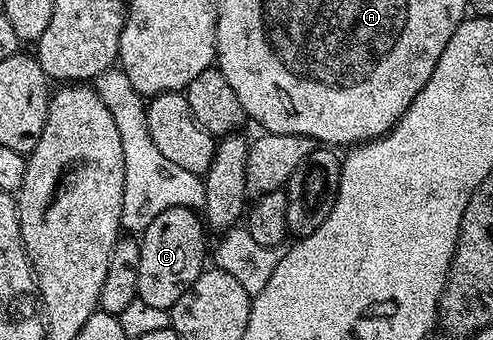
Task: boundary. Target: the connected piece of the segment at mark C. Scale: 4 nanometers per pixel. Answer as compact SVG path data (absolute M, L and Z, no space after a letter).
M189 206L168 208L168 212L160 212L146 230L141 231L138 247L140 248L140 280L138 296L144 304L152 304L152 308L169 310L186 289L201 276L208 262L208 246L206 250L206 230L203 219L198 219L199 211Z

